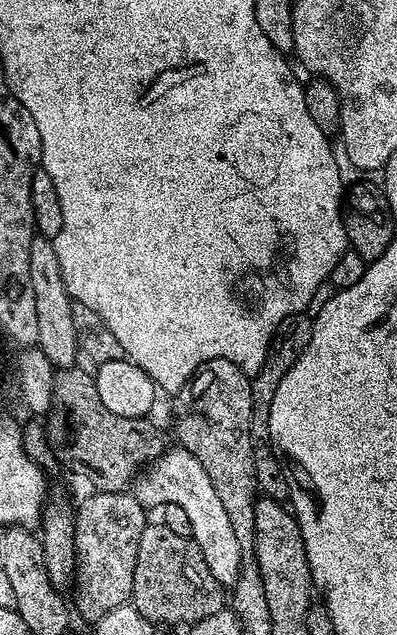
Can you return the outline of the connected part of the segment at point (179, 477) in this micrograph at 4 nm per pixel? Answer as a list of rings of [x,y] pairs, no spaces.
[[[180,446],[170,447],[162,452],[152,464],[137,473],[131,485],[131,495],[146,506],[180,506],[191,521],[191,538],[199,546],[209,573],[222,586],[231,586],[237,581],[241,575],[243,550],[239,546],[239,540],[235,538],[235,530],[231,530],[231,518],[227,518],[227,510],[223,507],[219,494],[215,494],[215,486],[211,486],[211,478],[207,478],[207,470],[199,466],[190,452]]]

